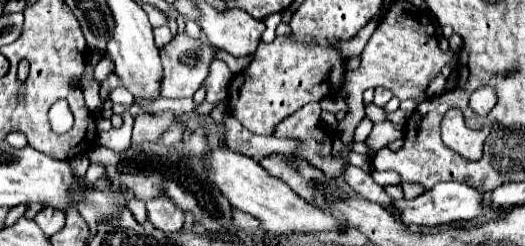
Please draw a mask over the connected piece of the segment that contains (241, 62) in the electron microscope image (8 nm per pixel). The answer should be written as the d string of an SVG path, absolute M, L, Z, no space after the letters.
M218 50L214 55L214 59L222 60L227 63L227 65L229 65L229 69L237 75L241 69L245 69L245 67L251 63L253 55L251 55L251 57L233 57L233 55L225 51Z

